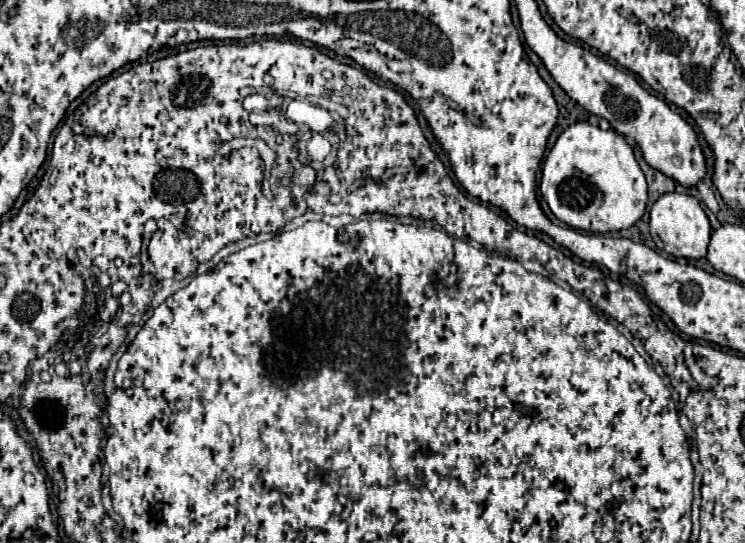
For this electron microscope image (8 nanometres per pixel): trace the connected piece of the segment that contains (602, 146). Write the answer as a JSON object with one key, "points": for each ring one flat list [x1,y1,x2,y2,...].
{"points":[[576,122,558,136,542,166,540,192,558,220,586,232,630,228,642,218,648,200,646,178,626,140,588,122]]}

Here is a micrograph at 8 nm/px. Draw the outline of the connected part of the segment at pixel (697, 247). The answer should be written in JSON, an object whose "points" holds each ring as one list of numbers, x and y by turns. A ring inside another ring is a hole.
{"points":[[672,192,672,194,660,196,654,202,654,206,650,210,650,234,652,234,654,244,660,250,668,252,670,256,698,260,698,258,706,256,706,248,710,242,712,228,710,228,706,212,702,210,700,202,694,196]]}

